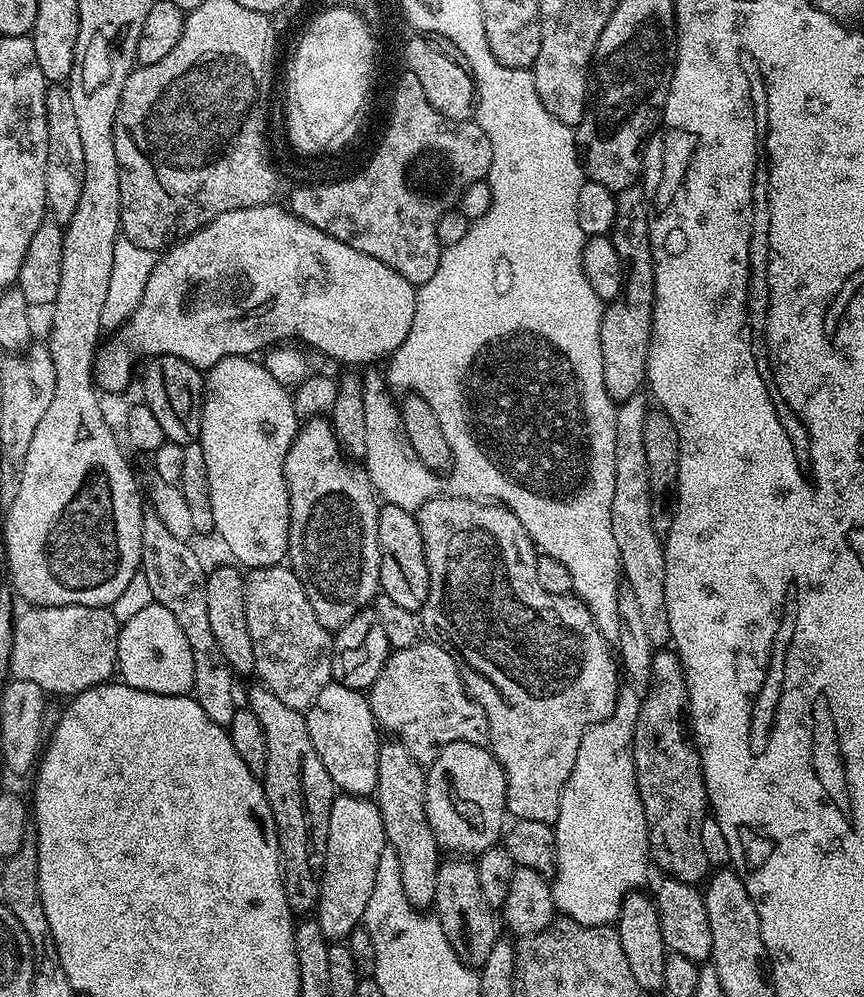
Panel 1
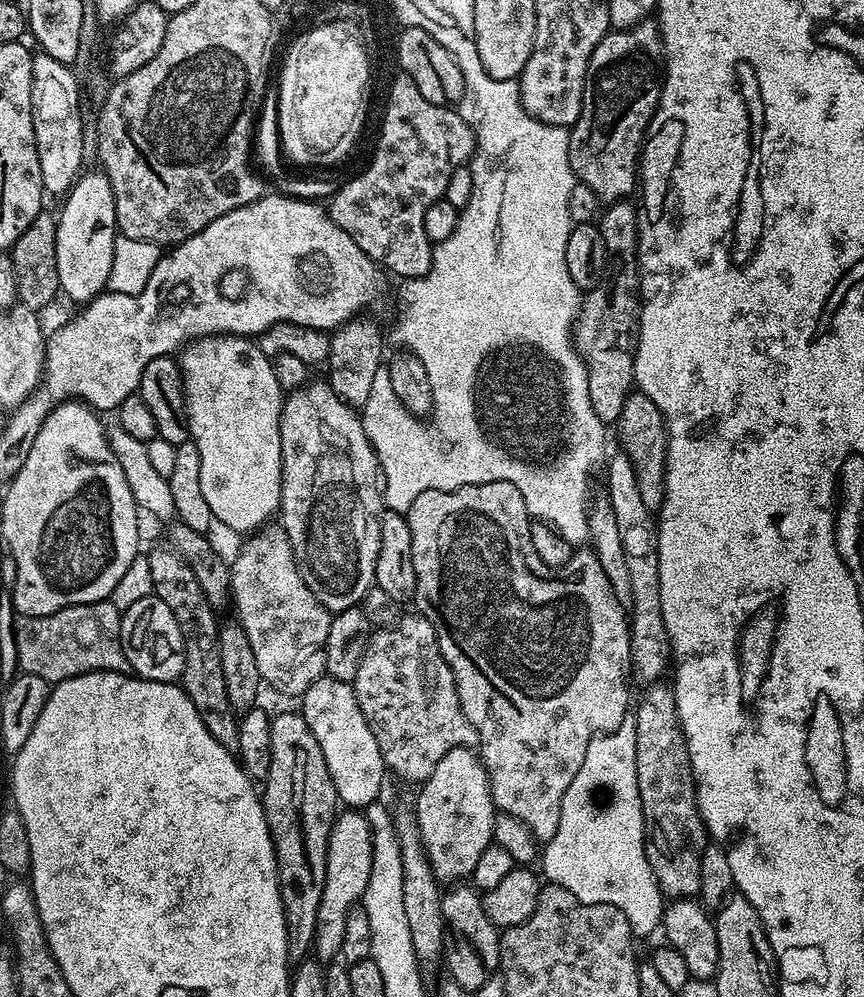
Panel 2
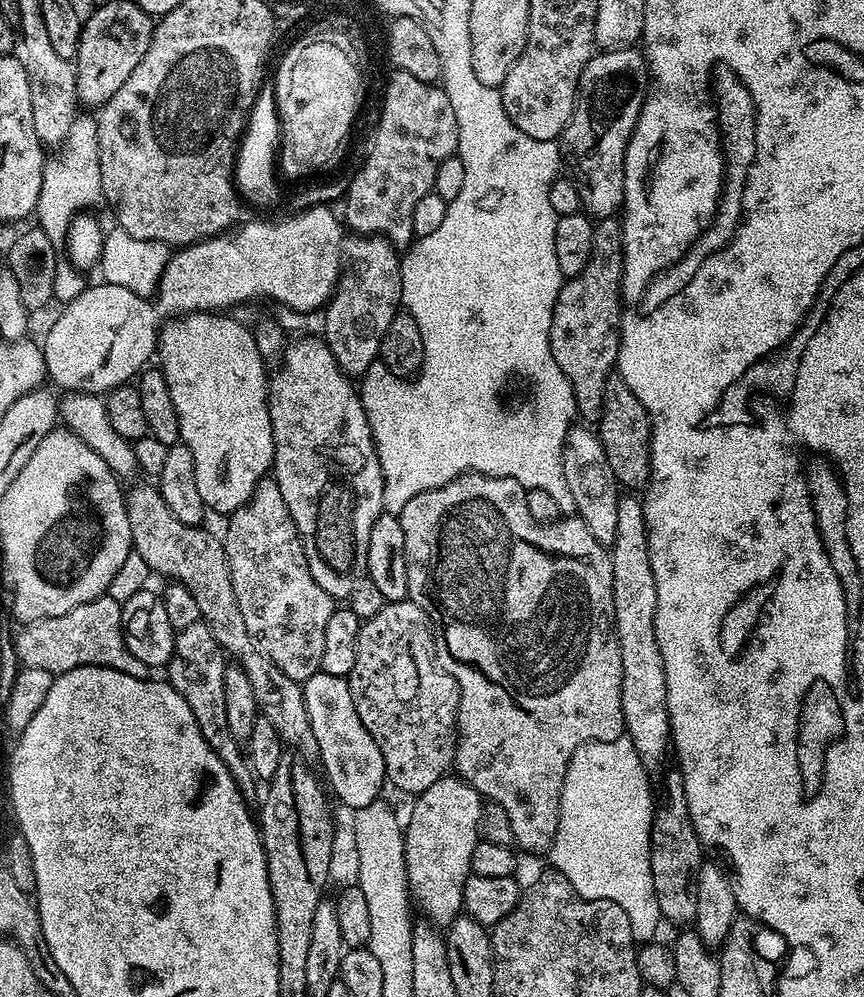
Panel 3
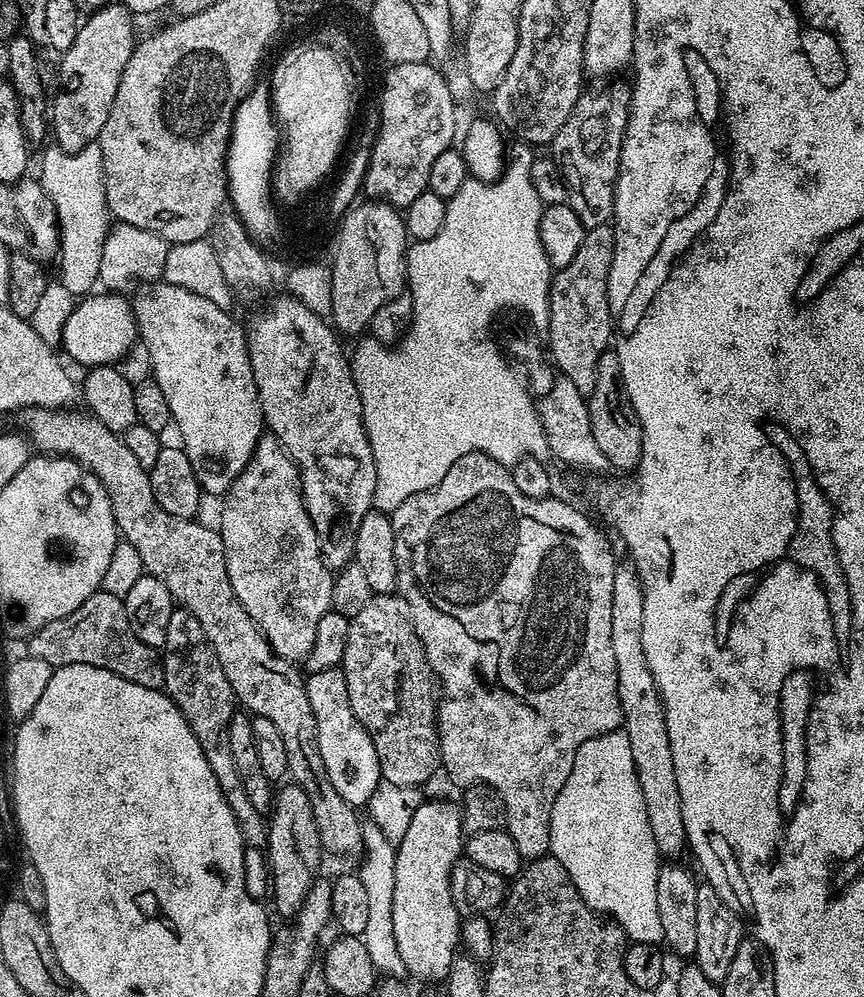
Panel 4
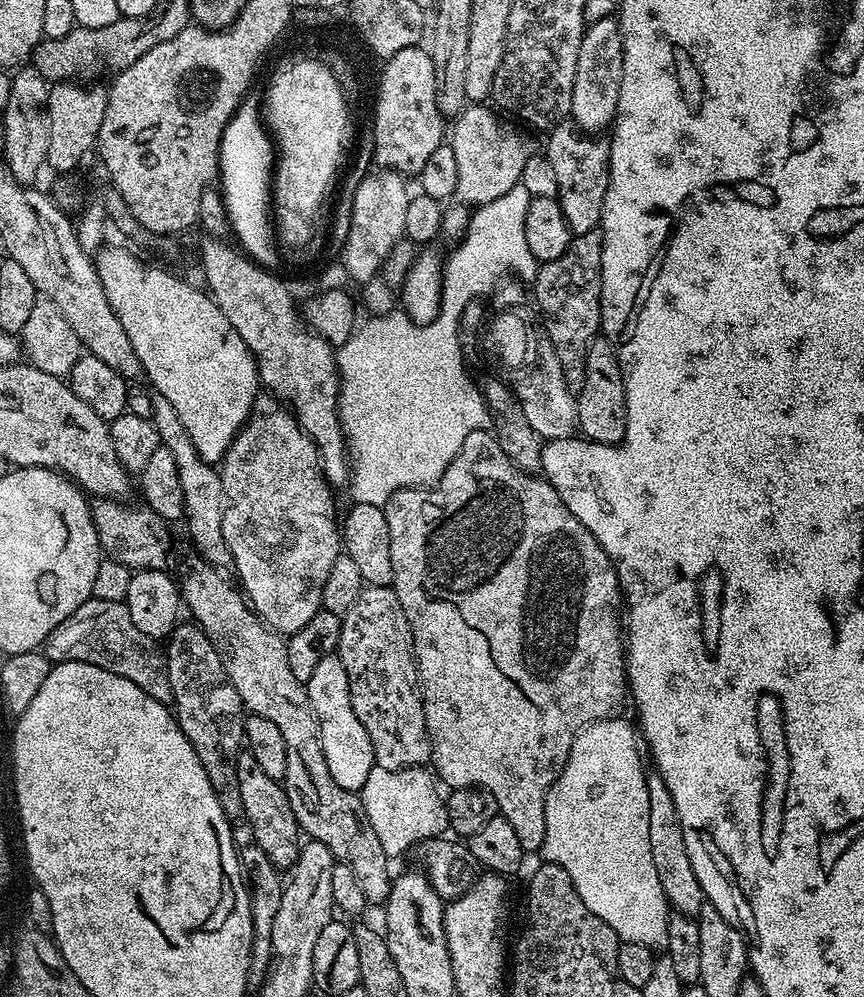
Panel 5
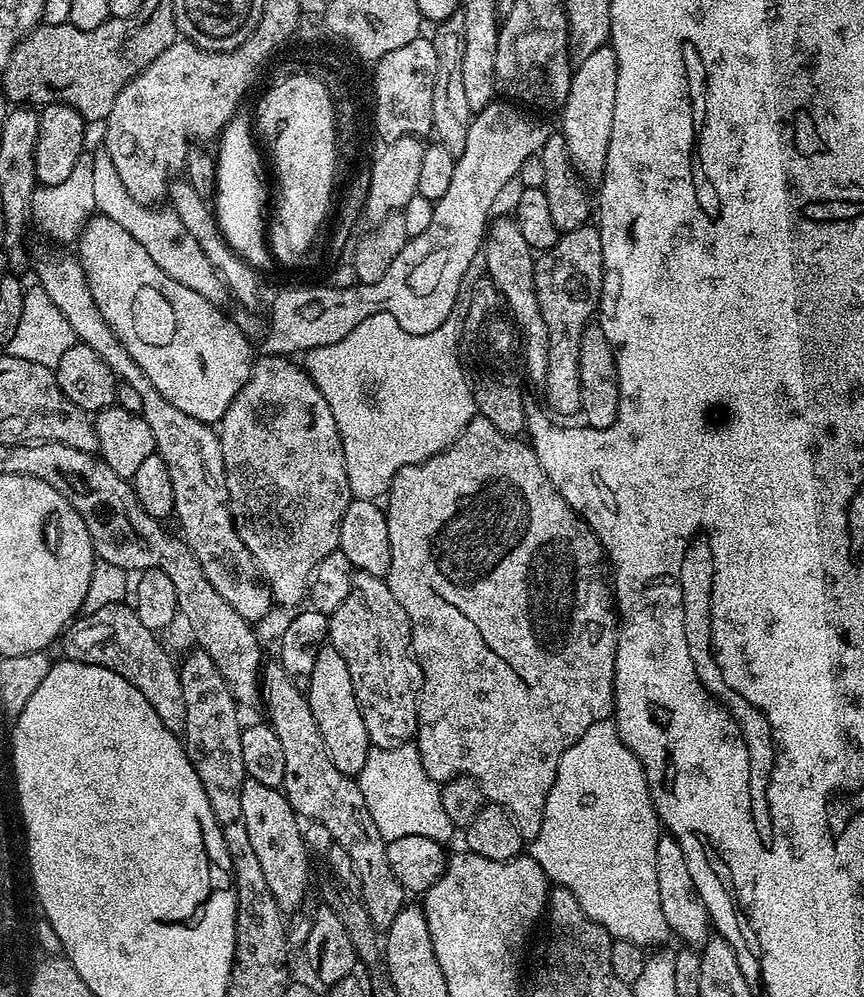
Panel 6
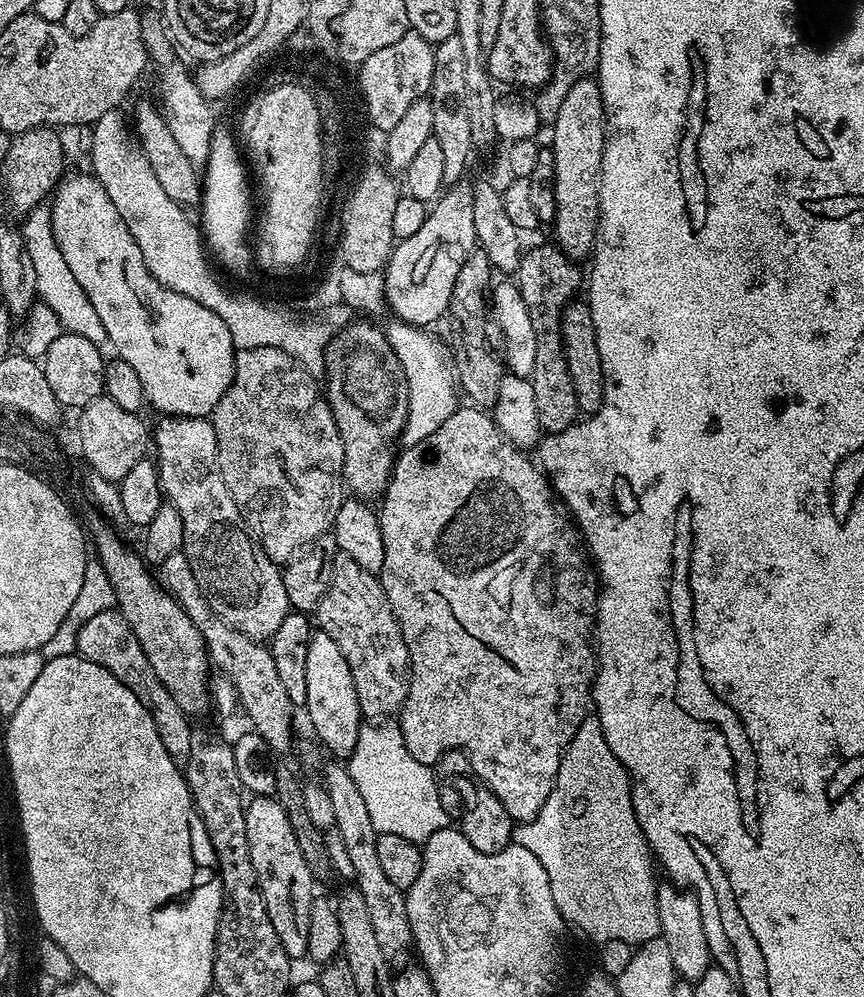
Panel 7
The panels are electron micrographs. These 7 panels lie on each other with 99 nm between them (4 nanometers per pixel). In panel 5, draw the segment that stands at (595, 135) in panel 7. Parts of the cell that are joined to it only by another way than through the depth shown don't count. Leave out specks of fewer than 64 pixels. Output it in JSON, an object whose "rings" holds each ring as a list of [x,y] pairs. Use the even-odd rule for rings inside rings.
{"rings":[[[607,16],[591,21],[585,27],[582,46],[578,50],[578,70],[574,78],[571,119],[577,128],[589,134],[600,134],[615,121],[618,94],[622,86],[622,34],[619,19]]]}

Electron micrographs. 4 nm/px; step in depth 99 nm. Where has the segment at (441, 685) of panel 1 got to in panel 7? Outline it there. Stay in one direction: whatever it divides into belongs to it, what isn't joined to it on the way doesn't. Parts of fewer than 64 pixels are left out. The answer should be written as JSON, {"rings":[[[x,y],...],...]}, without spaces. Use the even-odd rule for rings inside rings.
{"rings":[[[340,558],[330,575],[332,584],[315,610],[315,623],[319,631],[330,634],[330,638],[338,642],[338,650],[346,657],[346,666],[350,666],[354,678],[361,717],[368,722],[387,721],[399,713],[408,693],[408,651],[400,627],[380,581],[373,573],[362,570],[358,562]]]}

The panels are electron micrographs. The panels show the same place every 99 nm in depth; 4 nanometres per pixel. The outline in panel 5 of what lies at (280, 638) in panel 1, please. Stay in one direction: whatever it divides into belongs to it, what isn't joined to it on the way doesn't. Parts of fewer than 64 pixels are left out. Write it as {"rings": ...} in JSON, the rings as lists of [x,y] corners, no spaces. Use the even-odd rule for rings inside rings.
{"rings":[[[271,394],[257,395],[256,401],[252,403],[252,409],[248,415],[248,421],[241,426],[240,433],[234,438],[234,442],[228,447],[228,451],[222,457],[222,463],[218,471],[222,478],[224,487],[224,513],[222,514],[222,534],[226,538],[226,546],[232,555],[231,567],[236,568],[240,575],[239,587],[246,597],[251,609],[272,629],[273,632],[291,634],[302,630],[314,614],[322,611],[322,586],[326,586],[326,577],[330,575],[330,566],[334,566],[334,558],[342,554],[342,528],[338,523],[338,512],[336,516],[336,500],[332,497],[333,485],[329,484],[324,476],[324,468],[320,464],[320,452],[316,449],[313,440],[300,429],[300,423],[285,405],[281,404]]]}

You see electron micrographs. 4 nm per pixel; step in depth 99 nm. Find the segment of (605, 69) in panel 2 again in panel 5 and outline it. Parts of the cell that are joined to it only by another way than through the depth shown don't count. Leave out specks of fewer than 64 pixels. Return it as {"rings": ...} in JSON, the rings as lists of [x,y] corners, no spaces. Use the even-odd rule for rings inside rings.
{"rings":[[[572,122],[556,125],[547,136],[546,155],[550,166],[554,166],[554,178],[558,178],[555,197],[560,201],[562,214],[566,214],[566,222],[570,226],[572,235],[581,236],[587,232],[597,231],[600,228],[602,206],[606,202],[608,179],[612,173],[608,165],[609,141],[580,131]]]}

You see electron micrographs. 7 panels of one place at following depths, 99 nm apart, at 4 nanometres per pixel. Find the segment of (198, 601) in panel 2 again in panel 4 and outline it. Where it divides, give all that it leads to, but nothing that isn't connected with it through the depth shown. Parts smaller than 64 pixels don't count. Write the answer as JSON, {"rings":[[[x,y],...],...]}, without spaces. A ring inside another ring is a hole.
{"rings":[[[182,606],[173,607],[170,614],[162,647],[162,659],[163,691],[167,692],[178,706],[190,730],[194,730],[194,738],[198,738],[198,746],[202,746],[202,754],[206,754],[206,762],[210,762],[210,770],[214,770],[214,778],[218,778],[218,786],[230,810],[234,810],[234,818],[240,823],[240,833],[249,845],[263,845],[266,840],[265,817],[258,810],[254,810],[254,802],[250,802],[250,794],[246,794],[246,786],[242,786],[238,766],[234,766],[234,754],[230,754],[228,731],[230,718],[238,711],[236,695],[230,682],[226,682],[222,662],[218,662],[206,634],[202,634],[202,622],[198,622],[198,618],[194,618],[194,614],[190,614],[190,610]]]}

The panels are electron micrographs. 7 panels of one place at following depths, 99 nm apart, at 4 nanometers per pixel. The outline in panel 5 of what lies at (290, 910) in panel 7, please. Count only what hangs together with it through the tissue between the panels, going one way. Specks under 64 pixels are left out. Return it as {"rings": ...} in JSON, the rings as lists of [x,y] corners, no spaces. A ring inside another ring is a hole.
{"rings":[[[247,750],[241,751],[240,757],[236,759],[236,769],[238,786],[242,790],[244,820],[252,831],[251,843],[262,846],[266,858],[270,858],[276,868],[291,869],[300,853],[302,833],[300,824],[294,818],[294,810],[290,810],[290,798],[286,798],[283,783],[265,774]]]}

